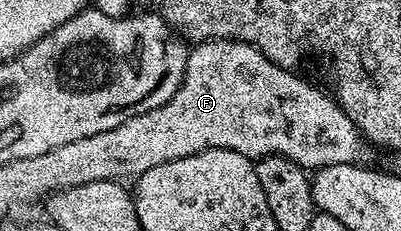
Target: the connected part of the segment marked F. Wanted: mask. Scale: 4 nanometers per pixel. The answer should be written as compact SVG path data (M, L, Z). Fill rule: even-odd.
M211 38L209 42L199 42L189 51L186 57L186 68L182 76L182 83L176 92L176 96L172 96L172 100L168 100L168 104L164 104L160 108L152 108L148 112L144 112L140 116L132 116L132 120L124 120L124 124L120 124L120 128L112 128L108 132L100 132L96 136L88 136L84 140L72 140L72 144L64 144L60 148L52 148L48 152L44 152L44 156L32 156L34 161L32 172L36 174L36 180L46 180L46 182L54 182L54 180L68 180L71 186L79 186L80 184L92 184L96 180L115 180L133 179L139 174L148 172L152 168L156 168L165 162L172 160L184 160L184 156L196 156L200 152L208 152L209 150L231 150L232 152L240 152L240 156L257 160L259 158L269 158L271 154L279 154L282 158L292 160L297 166L302 167L307 172L317 172L324 166L335 166L336 164L370 164L373 163L375 147L367 142L366 137L362 135L356 128L356 124L349 116L342 111L341 106L329 93L326 94L318 86L309 86L302 78L297 78L291 69L283 66L277 66L272 60L268 60L268 56L264 56L250 45L248 42L235 42L228 38ZM56 174L68 174L62 178L56 178Z

